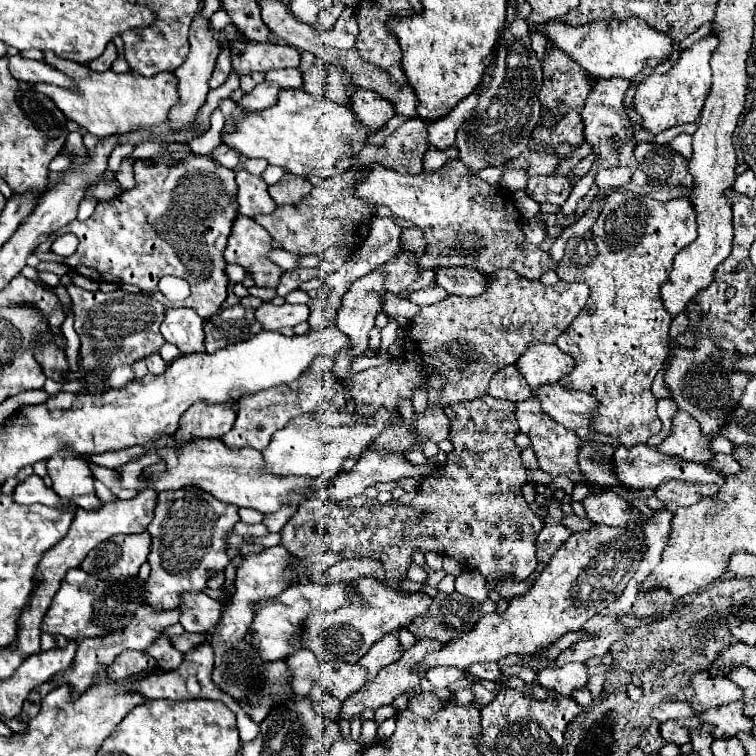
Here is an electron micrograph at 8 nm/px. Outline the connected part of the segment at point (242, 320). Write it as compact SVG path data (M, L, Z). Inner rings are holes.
M237 304L221 310L205 322L205 348L207 352L221 350L227 344L245 342L253 334L259 334L263 326L255 320L255 310Z

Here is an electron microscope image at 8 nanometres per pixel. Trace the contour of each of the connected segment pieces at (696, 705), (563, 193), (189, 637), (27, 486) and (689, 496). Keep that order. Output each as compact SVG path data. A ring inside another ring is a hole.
M697 672L691 678L691 686L695 690L695 696L689 700L689 706L695 712L719 708L743 698L743 692L729 678L709 676L707 672Z
M531 176L529 184L525 188L527 196L533 198L535 202L543 204L555 204L555 206L563 206L565 200L569 198L573 186L567 178L563 176L551 176L551 178L543 178L543 176Z
M183 632L181 636L171 636L169 638L173 642L173 646L179 650L179 652L185 652L185 650L191 650L199 644L203 644L203 634L191 634L191 632Z
M29 476L27 480L23 480L15 492L13 492L13 500L17 504L43 504L43 506L49 506L49 508L55 508L59 512L65 512L65 506L63 506L63 500L51 490L45 486L43 478L39 476Z
M665 482L659 490L655 490L655 496L663 500L667 506L693 506L705 496L715 496L719 486L713 484L687 484L687 482Z

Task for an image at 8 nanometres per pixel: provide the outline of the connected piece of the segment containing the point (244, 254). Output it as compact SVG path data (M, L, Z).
M237 216L227 240L223 258L227 264L239 264L251 272L257 286L277 288L281 268L265 258L271 250L271 236L253 218Z

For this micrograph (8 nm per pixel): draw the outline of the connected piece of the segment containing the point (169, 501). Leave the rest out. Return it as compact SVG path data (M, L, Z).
M201 490L159 492L155 518L147 528L151 534L151 552L147 558L151 576L145 588L139 590L139 598L157 612L173 610L179 602L181 592L199 592L207 588L207 570L211 568L217 574L229 564L225 538L231 532L233 524L239 520L237 510L239 508L227 506L211 494L203 494Z

